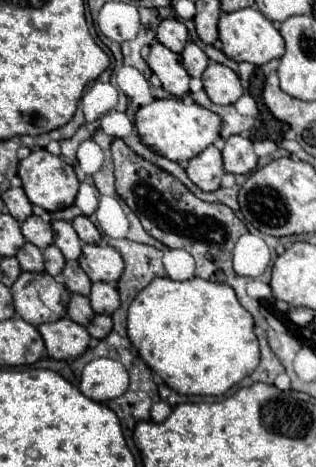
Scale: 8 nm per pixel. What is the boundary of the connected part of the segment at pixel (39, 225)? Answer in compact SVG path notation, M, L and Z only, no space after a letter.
M30 216L26 222L20 224L20 230L28 242L38 246L40 250L48 248L52 244L52 228L38 216Z

